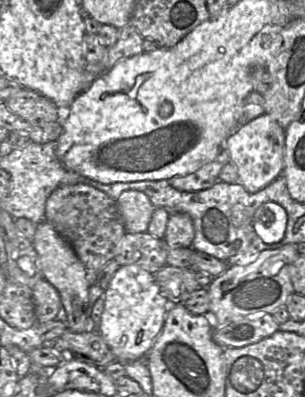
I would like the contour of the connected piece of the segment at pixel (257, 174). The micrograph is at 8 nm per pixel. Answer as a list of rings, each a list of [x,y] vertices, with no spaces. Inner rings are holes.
[[[269,114],[251,120],[231,134],[226,147],[230,161],[237,167],[239,184],[248,192],[256,193],[280,176],[284,168],[285,129]]]

